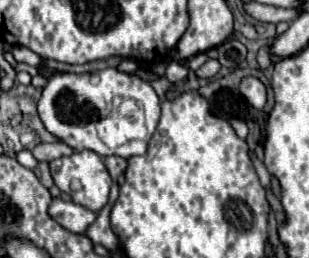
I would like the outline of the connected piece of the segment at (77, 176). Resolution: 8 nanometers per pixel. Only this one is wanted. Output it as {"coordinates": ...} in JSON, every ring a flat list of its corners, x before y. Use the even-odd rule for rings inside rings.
{"coordinates":[[92,151,60,157,50,163,54,185,68,193,74,203,100,211,108,203,112,177,106,171,102,157]]}

